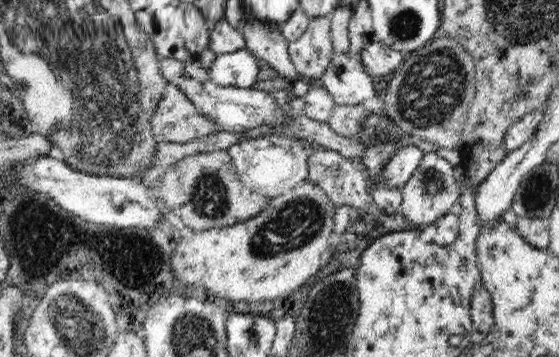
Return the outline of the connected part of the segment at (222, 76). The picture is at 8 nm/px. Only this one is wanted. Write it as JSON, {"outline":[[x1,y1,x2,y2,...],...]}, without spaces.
{"outline":[[242,49,216,55,205,69,208,78,218,86,250,88,257,79,260,60]]}

